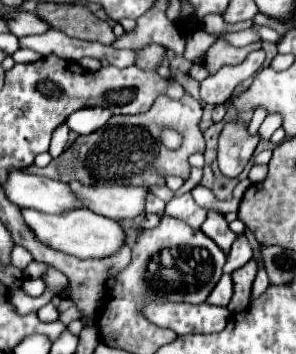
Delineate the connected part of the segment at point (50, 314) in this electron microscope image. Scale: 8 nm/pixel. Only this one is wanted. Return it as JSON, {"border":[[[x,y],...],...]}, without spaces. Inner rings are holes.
{"border":[[[53,304],[43,306],[43,308],[37,312],[37,316],[39,316],[41,322],[57,322],[57,320],[59,320],[59,312],[57,312],[57,308],[55,308]]]}

